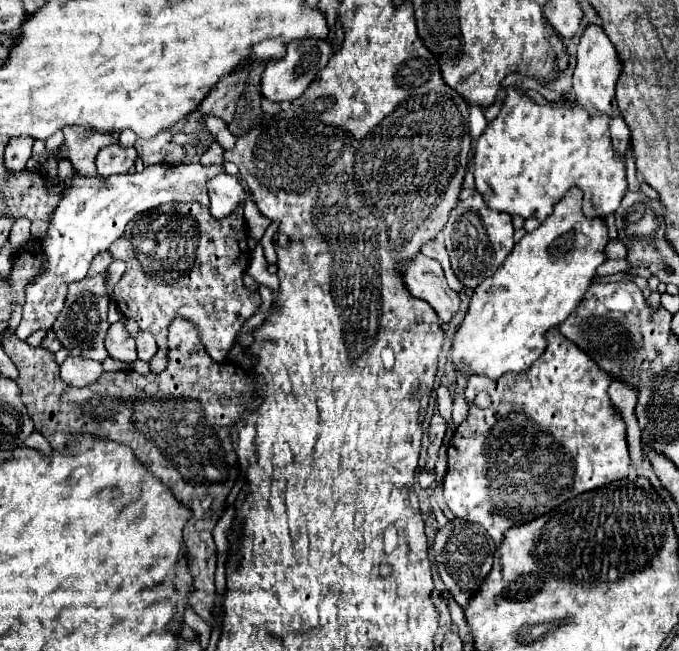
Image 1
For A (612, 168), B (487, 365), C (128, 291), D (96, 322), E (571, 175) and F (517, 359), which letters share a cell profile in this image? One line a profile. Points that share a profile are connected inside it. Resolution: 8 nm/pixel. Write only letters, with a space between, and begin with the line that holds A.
A E
B F
C
D

